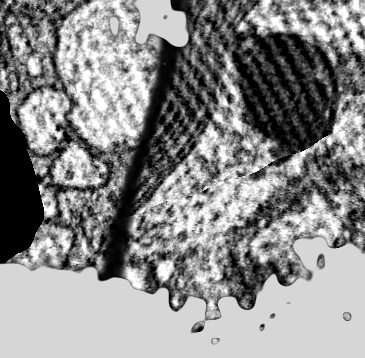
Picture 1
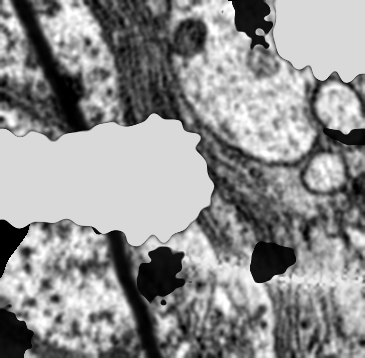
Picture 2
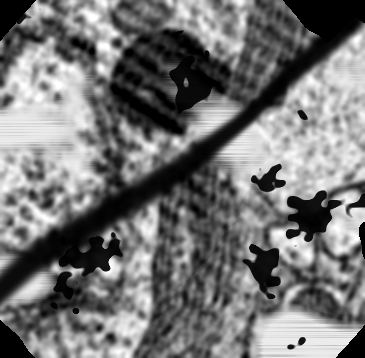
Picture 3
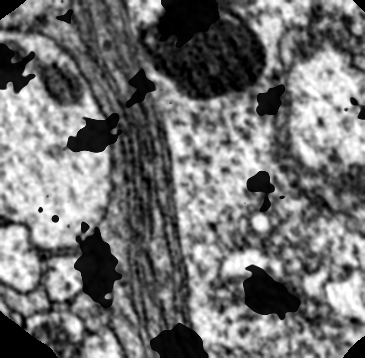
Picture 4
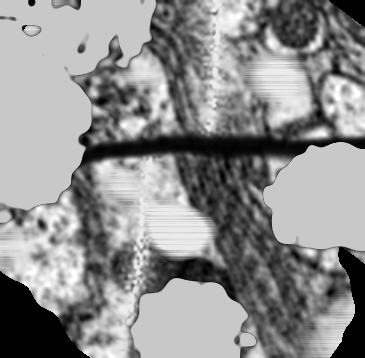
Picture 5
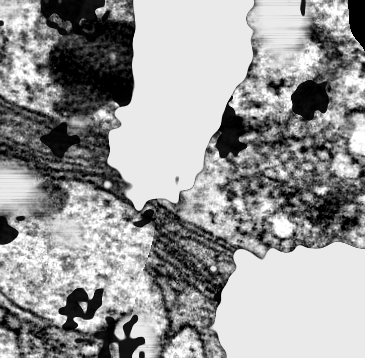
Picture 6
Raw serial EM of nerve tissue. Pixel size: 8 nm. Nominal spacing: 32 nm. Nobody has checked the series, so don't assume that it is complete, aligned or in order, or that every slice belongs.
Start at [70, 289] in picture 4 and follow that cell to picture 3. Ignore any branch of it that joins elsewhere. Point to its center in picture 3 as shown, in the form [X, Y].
[294, 244]

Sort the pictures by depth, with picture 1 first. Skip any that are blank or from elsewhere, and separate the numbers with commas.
1, 4, 5, 3, 6, 2

